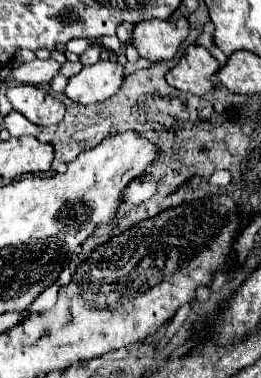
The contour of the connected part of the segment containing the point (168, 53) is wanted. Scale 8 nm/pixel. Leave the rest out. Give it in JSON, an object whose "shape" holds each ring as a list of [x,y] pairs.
{"shape":[[[150,19],[140,21],[134,25],[132,43],[140,57],[148,61],[170,61],[176,53],[180,43],[186,39],[190,31],[188,19]]]}

